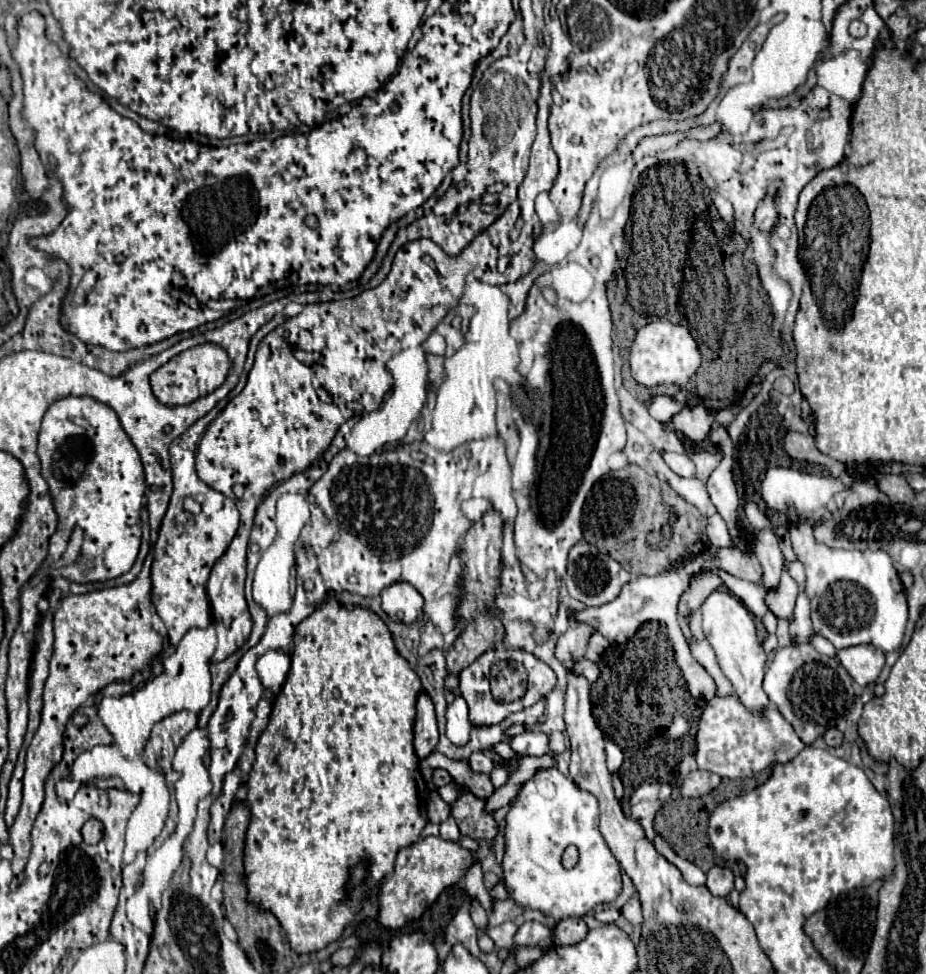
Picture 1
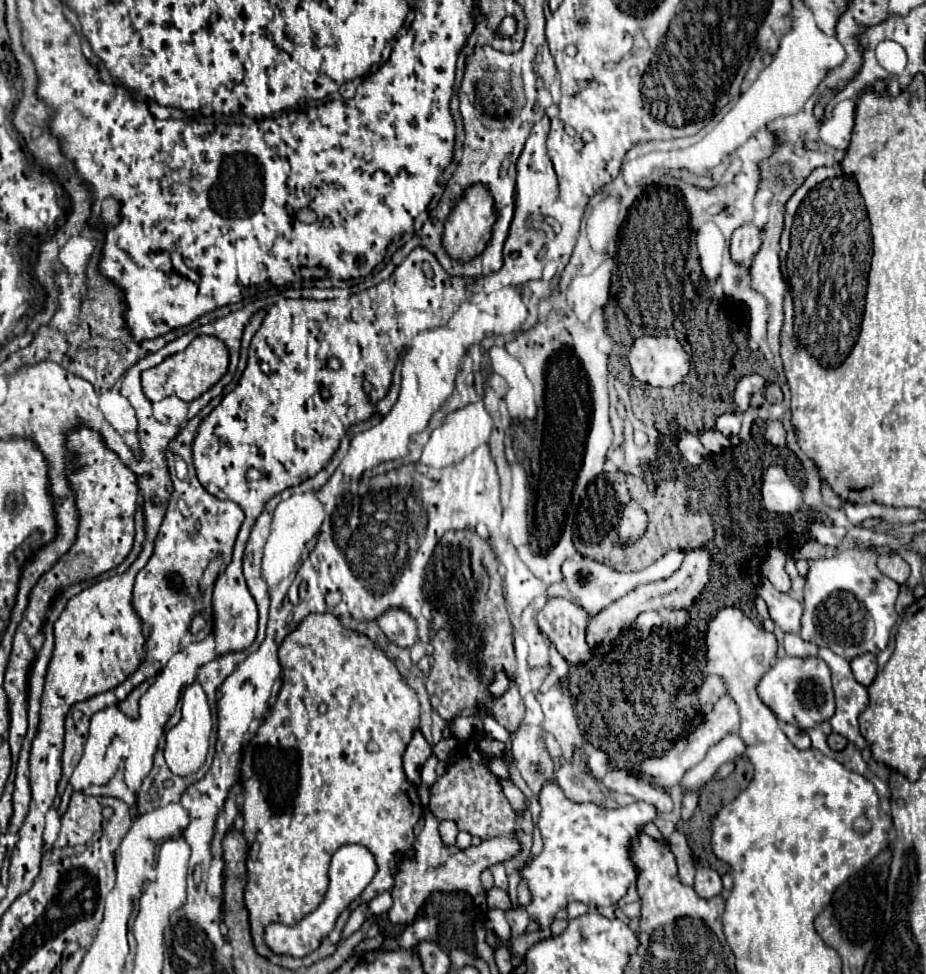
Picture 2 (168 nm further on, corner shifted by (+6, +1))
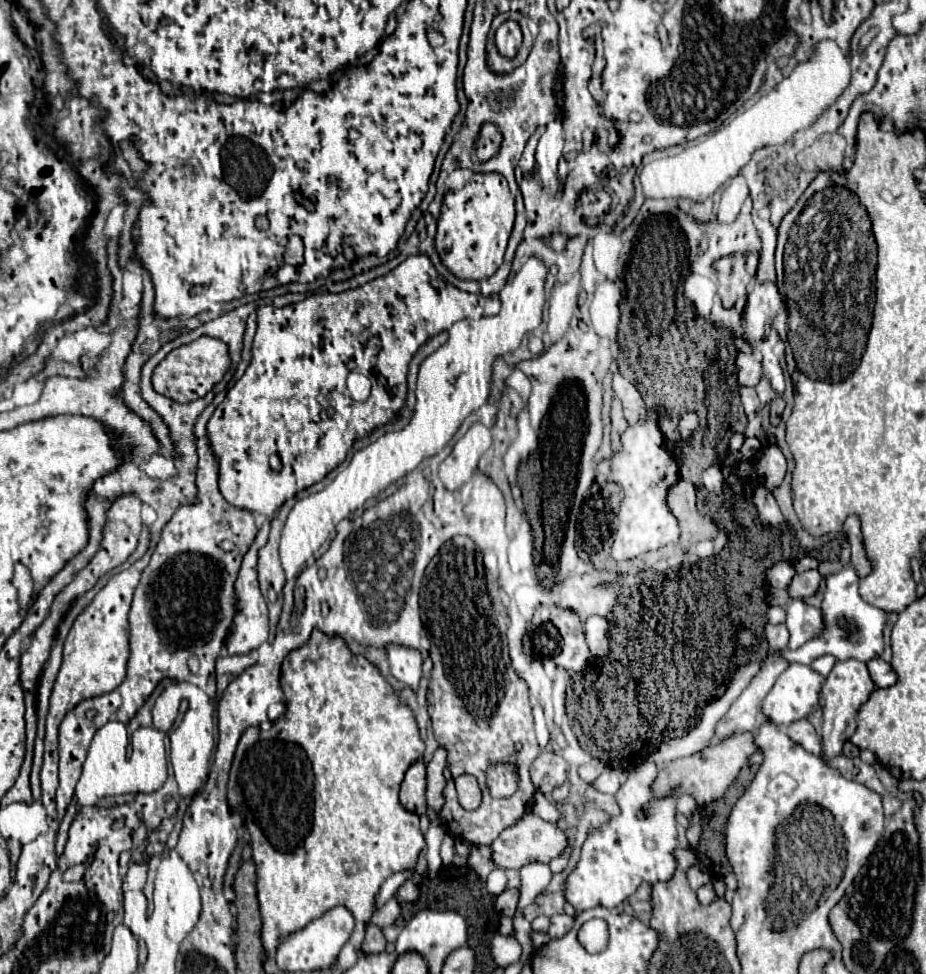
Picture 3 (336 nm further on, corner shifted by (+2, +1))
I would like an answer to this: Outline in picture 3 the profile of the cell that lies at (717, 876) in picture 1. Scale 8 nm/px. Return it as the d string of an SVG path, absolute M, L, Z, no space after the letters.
M713 882L703 884L703 886L697 890L697 898L699 898L701 904L709 904L709 902L713 902L713 900L717 898L717 894L715 894L715 890L713 890Z

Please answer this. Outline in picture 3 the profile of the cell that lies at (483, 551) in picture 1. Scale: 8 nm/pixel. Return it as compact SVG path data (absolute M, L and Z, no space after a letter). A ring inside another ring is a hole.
M467 536L451 538L429 562L419 602L423 620L429 620L433 672L427 690L427 708L435 738L447 750L451 774L473 774L483 792L483 804L467 812L457 802L455 784L449 780L443 788L445 804L439 816L443 818L445 830L455 838L471 844L491 844L529 810L529 800L535 792L529 780L529 766L541 748L535 738L527 684L513 670L509 658L507 608L497 594L495 582L489 590L485 568L479 572L477 566L479 554L475 542ZM517 742L521 742L521 750L515 750ZM493 764L513 764L517 768L517 792L513 796L493 798L489 794L485 778Z

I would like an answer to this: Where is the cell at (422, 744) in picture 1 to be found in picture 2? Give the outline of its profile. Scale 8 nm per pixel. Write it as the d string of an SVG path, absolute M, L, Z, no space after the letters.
M417 730L403 756L403 770L411 784L415 784L415 786L421 784L421 768L431 754L433 754L433 748L427 744L423 734Z

